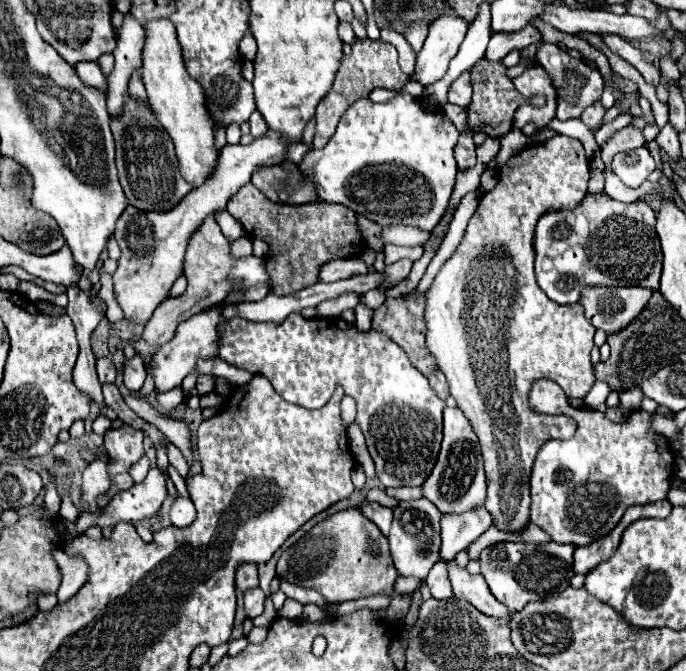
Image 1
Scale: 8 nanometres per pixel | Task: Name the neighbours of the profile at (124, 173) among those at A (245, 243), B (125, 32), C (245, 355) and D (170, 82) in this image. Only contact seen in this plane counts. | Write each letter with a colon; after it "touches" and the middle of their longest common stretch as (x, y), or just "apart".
A: apart
B: touches (122, 107)
C: apart
D: touches (172, 143)

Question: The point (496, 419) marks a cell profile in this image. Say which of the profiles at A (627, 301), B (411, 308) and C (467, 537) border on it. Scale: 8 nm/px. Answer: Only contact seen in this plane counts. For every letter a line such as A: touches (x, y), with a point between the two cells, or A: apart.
A: touches (585, 316)
B: touches (425, 333)
C: touches (489, 512)

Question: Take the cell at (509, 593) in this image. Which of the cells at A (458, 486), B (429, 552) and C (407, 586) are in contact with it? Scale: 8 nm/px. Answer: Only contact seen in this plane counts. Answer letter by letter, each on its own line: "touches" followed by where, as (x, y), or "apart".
A: apart
B: apart
C: apart

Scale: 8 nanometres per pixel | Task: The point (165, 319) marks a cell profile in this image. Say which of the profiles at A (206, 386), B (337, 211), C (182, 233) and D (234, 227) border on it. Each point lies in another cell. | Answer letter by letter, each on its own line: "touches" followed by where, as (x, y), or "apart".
A: apart
B: touches (268, 273)
C: touches (189, 241)
D: touches (221, 229)

